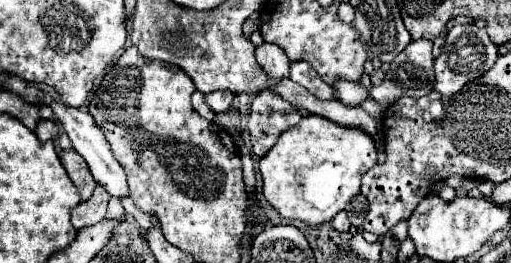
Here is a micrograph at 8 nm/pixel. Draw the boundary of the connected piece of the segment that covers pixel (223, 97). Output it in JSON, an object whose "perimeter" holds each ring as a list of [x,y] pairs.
{"perimeter":[[[213,91],[211,95],[205,95],[205,101],[213,113],[225,113],[233,105],[233,93],[231,91]]]}

